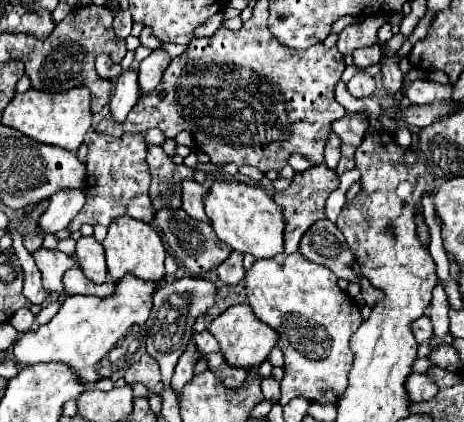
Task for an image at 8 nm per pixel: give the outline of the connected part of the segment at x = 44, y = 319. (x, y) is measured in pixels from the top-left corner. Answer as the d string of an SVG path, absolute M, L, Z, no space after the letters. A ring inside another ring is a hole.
M52 301L52 303L44 305L44 307L42 307L42 311L36 315L36 321L38 321L40 325L48 323L48 321L56 315L56 311L58 311L58 309L60 309L60 301Z

